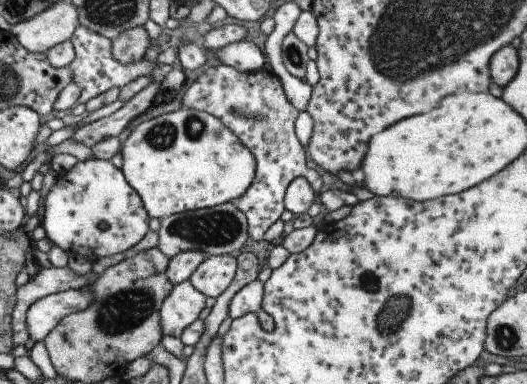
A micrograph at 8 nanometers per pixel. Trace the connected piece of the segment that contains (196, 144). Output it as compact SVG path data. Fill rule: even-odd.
M182 107L141 122L126 136L119 148L124 180L136 191L149 218L160 220L170 215L207 209L240 198L252 183L255 161L252 154L223 123L211 114Z

